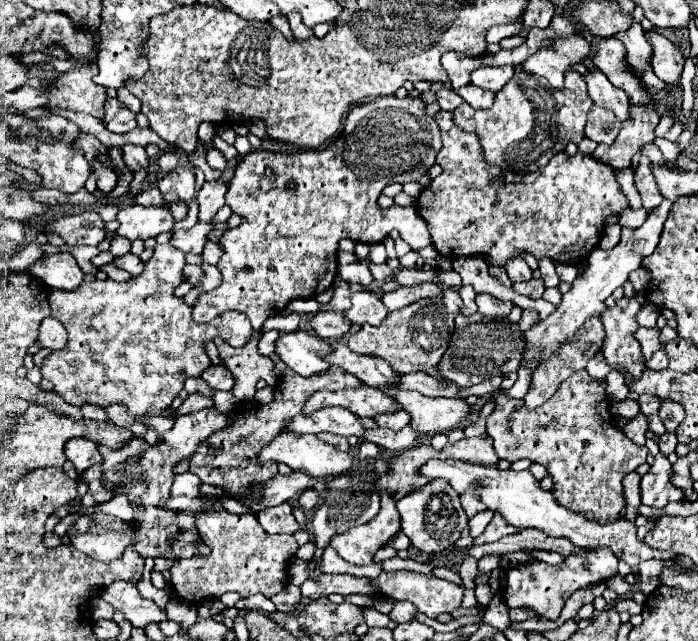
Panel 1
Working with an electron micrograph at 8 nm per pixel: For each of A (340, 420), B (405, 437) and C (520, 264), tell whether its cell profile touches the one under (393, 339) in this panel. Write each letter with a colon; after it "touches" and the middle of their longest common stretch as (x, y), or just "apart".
A: apart
B: apart
C: apart

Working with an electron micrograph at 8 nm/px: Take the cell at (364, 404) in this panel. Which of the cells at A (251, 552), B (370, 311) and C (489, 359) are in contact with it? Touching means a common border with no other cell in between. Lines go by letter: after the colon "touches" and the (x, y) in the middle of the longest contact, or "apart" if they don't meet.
A: apart
B: apart
C: apart

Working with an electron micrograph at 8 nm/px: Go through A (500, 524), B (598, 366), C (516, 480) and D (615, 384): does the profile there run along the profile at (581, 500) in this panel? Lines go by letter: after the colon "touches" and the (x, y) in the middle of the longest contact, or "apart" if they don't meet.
A: apart
B: touches (593, 378)
C: touches (583, 510)
D: touches (605, 391)

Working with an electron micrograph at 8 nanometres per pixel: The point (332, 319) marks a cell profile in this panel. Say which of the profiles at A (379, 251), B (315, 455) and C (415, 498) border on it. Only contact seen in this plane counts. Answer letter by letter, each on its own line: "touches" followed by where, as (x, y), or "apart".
A: apart
B: apart
C: apart

